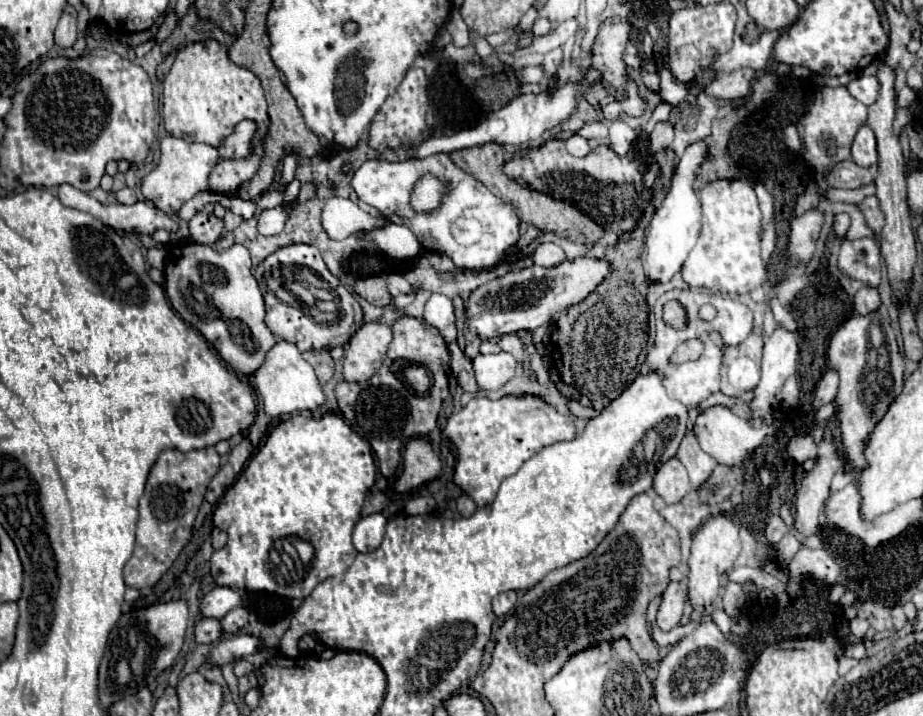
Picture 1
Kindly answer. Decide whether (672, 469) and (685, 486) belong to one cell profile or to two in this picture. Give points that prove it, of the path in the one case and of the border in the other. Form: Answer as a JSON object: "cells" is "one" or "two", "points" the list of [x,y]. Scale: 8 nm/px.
{"cells":"one","points":[[672,483]]}

